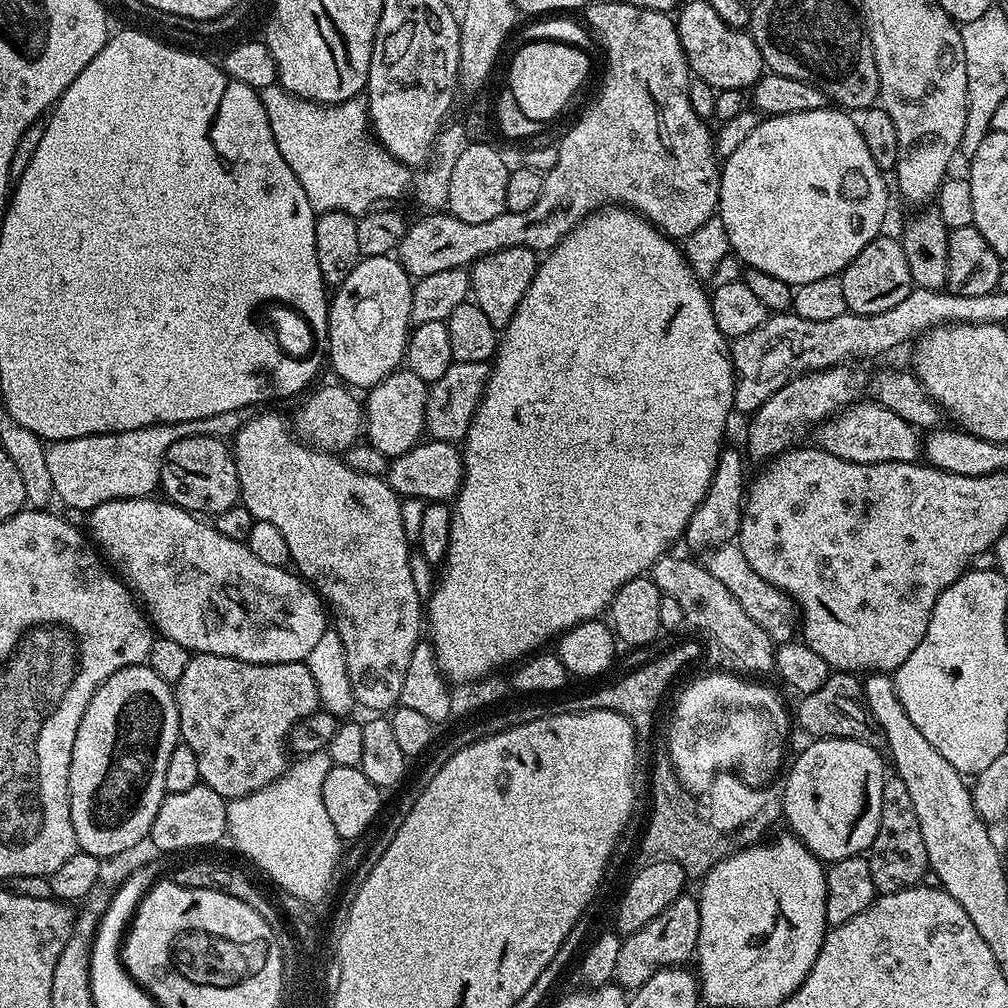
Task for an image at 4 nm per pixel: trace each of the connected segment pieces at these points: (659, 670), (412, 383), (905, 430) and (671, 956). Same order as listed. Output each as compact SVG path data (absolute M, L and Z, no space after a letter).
M680 644L673 652L668 652L665 656L660 656L657 660L652 660L649 664L644 664L641 668L636 668L633 672L628 672L617 684L612 684L609 688L600 688L597 692L592 692L580 704L583 711L591 711L594 708L605 708L611 712L622 714L637 733L644 734L652 728L652 719L656 716L656 707L660 704L660 699L664 696L664 691L668 688L668 683L691 662L700 652L696 644Z
M407 370L392 372L382 382L367 389L368 400L364 404L366 436L382 455L389 458L401 456L406 454L406 450L421 443L426 432L424 415L429 395L429 381L418 378L418 374Z
M853 402L819 425L819 447L846 462L877 464L878 462L916 462L922 456L922 436L894 410L875 402Z
M689 894L679 896L672 905L666 906L656 918L651 919L636 933L630 933L621 939L615 983L625 990L635 990L641 988L658 970L687 965L696 954L699 929L699 899Z

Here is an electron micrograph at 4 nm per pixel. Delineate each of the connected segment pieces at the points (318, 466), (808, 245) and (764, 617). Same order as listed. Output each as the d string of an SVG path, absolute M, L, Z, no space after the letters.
M272 410L261 411L264 413L261 416L254 417L253 420L252 417L245 419L244 425L236 431L234 437L236 473L240 483L239 503L244 504L246 510L250 510L250 514L254 519L270 522L270 526L278 526L282 538L286 538L288 559L293 565L296 563L294 565L295 571L320 593L325 605L330 609L330 616L334 621L334 630L342 638L342 646L346 654L346 674L350 674L350 690L354 690L357 705L361 709L363 707L369 708L372 711L369 713L372 714L387 713L400 704L402 686L405 685L406 670L410 667L410 658L414 655L414 648L422 640L420 624L422 628L422 621L426 616L422 601L418 598L418 590L414 586L414 578L410 575L410 558L408 557L410 540L402 526L401 497L397 496L396 491L388 485L387 479L371 476L370 474L358 474L358 470L350 470L344 465L344 461L339 455L313 448L311 444L294 435L292 425L285 417L283 420L278 413L268 411Z
M825 106L818 110L806 110L802 114L782 114L761 119L756 130L751 131L741 146L723 161L720 170L720 207L718 216L729 235L729 246L734 256L741 260L741 265L757 268L774 278L790 285L815 282L817 278L839 276L844 267L862 250L871 240L881 235L884 219L888 216L888 184L885 173L870 158L870 150L866 150L866 142L862 142L862 134L858 130L855 119L847 111L836 106Z
M729 542L721 544L707 553L706 567L710 574L718 578L723 586L734 595L739 605L750 614L754 621L762 626L763 630L769 634L770 638L777 645L782 645L793 639L792 627L798 624L798 608L791 596L783 592L781 588L776 588L766 578L762 578L746 562L746 554L742 554L739 543Z

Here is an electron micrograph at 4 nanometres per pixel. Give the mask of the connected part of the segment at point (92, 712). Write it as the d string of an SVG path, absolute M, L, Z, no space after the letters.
M135 664L129 668L118 670L110 674L102 682L102 686L96 688L94 698L90 698L90 706L86 706L86 714L82 714L82 722L78 722L78 734L74 738L74 750L70 758L70 822L74 822L74 834L76 835L76 847L86 854L94 854L101 858L107 856L120 856L131 848L136 848L140 843L149 839L154 826L154 814L158 814L158 806L162 806L166 795L166 766L170 762L170 754L174 754L174 746L181 743L180 719L176 709L176 698L173 685L166 683L154 670L144 664Z

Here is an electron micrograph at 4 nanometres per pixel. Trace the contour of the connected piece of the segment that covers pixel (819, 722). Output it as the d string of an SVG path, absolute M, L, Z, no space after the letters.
M833 671L819 690L814 690L814 694L800 696L798 702L800 705L796 708L796 716L794 712L794 720L800 723L802 731L809 732L809 737L853 740L877 750L885 747L882 726L878 726L878 718L874 718L870 706L864 700L863 683L853 673Z

